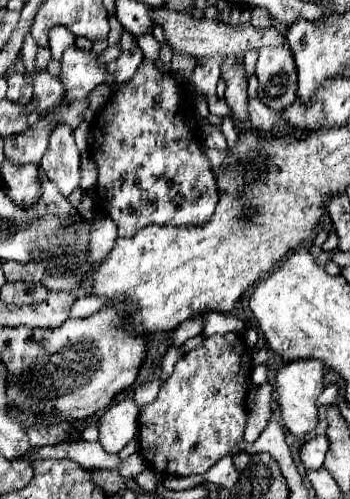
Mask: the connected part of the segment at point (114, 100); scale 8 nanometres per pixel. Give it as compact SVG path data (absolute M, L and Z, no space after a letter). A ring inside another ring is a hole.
M144 59L134 77L118 85L92 123L92 147L96 149L94 161L98 165L96 193L106 215L110 215L116 223L118 237L134 237L146 225L202 225L214 213L220 195L212 175L212 165L202 151L200 131L196 127L192 129L188 117L182 115L180 105L182 93L178 81L166 73L160 73L154 61Z

